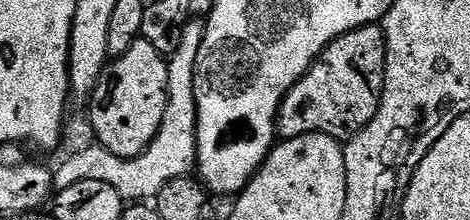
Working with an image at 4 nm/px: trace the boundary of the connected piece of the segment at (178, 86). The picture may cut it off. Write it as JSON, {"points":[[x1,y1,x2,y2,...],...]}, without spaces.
{"points":[[194,17,185,28,181,47,169,58,169,82,167,100,161,130,150,147,139,156,125,160,110,154,98,144,92,144,71,155,52,173,52,189,65,190,81,181,106,182,121,194,125,202,149,202,159,196,161,190,171,180,190,175,195,169,196,160,196,94,195,72,197,51,204,41,207,23,202,17]]}

